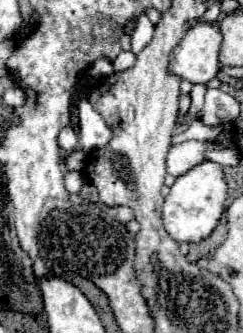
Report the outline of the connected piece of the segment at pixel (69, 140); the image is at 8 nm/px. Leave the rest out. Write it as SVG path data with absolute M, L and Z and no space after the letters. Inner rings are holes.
M63 128L58 136L58 144L63 150L75 150L77 148L77 134L73 128Z

